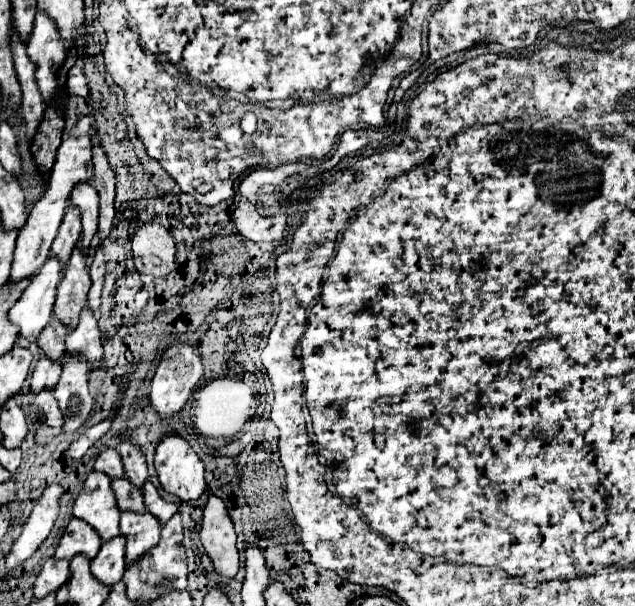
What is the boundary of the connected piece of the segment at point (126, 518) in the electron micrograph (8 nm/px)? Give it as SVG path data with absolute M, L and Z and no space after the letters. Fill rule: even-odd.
M121 512L121 536L127 538L127 548L125 548L127 566L139 562L141 556L147 554L159 542L159 534L161 526L153 514Z

